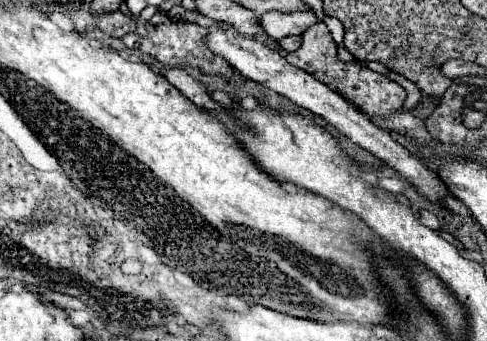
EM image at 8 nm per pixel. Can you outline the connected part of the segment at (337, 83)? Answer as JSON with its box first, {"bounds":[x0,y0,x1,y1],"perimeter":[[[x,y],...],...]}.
{"bounds":[286,21,406,117],"perimeter":[[[318,21],[314,23],[312,27],[308,27],[304,33],[302,33],[302,45],[298,51],[294,53],[288,53],[286,59],[298,67],[298,69],[304,69],[306,73],[314,75],[318,81],[334,87],[338,93],[342,93],[350,103],[354,103],[356,107],[362,107],[362,111],[370,117],[378,115],[378,117],[388,117],[392,111],[396,111],[398,107],[402,107],[404,99],[406,99],[406,91],[390,81],[388,77],[380,75],[380,73],[374,73],[372,69],[368,67],[362,67],[358,63],[344,63],[338,59],[338,51],[336,51],[336,43],[328,31],[328,27]]]}

